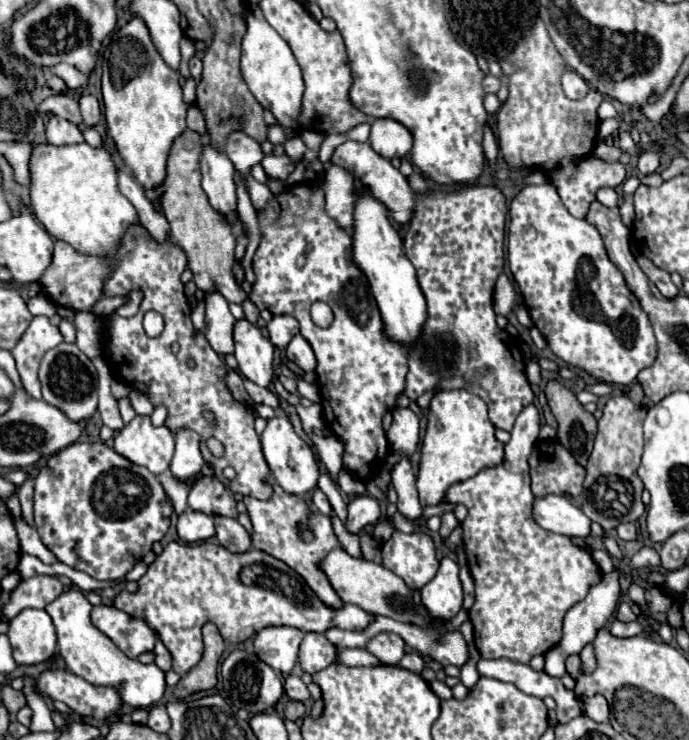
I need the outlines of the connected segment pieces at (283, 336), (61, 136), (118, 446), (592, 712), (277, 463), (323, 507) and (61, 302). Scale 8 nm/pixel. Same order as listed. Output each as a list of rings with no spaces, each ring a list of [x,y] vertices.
[[[279,314],[279,316],[271,318],[271,322],[267,324],[267,330],[269,330],[271,342],[279,348],[285,348],[289,344],[289,340],[299,332],[299,324],[293,316]]]
[[[51,116],[45,130],[47,130],[49,144],[55,144],[55,146],[67,146],[67,144],[85,142],[81,130],[75,124],[71,124],[69,120],[63,120],[59,116]]]
[[[135,416],[115,434],[115,450],[133,464],[145,466],[153,474],[169,470],[173,446],[173,432],[165,424],[153,426],[151,416]]]
[[[599,694],[587,698],[587,700],[583,702],[583,710],[585,710],[585,714],[587,714],[591,720],[595,720],[595,722],[607,722],[607,720],[609,720],[609,704],[607,704],[607,700],[603,700],[603,696],[599,696]]]
[[[281,412],[275,418],[271,418],[267,422],[267,428],[261,434],[261,448],[263,448],[263,456],[269,464],[269,474],[271,478],[287,492],[287,494],[295,494],[301,496],[305,492],[309,492],[315,484],[317,484],[317,476],[319,476],[319,466],[317,460],[313,456],[313,450],[307,446],[307,442],[303,438],[299,438],[289,422],[289,418]]]
[[[319,488],[313,490],[313,506],[315,506],[321,514],[325,514],[325,516],[331,514],[331,504],[329,504],[327,496],[323,496],[323,492],[319,492]]]
[[[55,242],[53,262],[41,276],[41,292],[55,304],[75,312],[93,312],[93,306],[103,298],[103,280],[107,280],[107,260],[97,256],[83,256],[73,250],[67,242]]]

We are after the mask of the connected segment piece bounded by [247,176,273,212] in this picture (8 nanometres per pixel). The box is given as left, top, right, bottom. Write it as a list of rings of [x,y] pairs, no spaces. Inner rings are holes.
[[[251,176],[247,178],[247,186],[249,186],[249,196],[251,196],[251,202],[253,202],[253,208],[255,208],[257,212],[261,212],[261,210],[267,206],[267,202],[273,198],[269,186],[257,182],[257,180],[251,178]]]

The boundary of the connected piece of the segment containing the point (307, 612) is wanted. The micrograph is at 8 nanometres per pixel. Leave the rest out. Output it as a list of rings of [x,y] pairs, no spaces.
[[[169,542],[137,582],[137,590],[121,590],[113,606],[143,620],[161,638],[173,658],[171,670],[179,676],[185,676],[202,658],[201,628],[205,622],[213,622],[227,642],[237,644],[267,626],[293,626],[319,634],[331,626],[361,632],[375,620],[355,604],[343,604],[341,608],[323,604],[299,574],[261,550],[251,548],[245,554],[231,554],[209,542],[199,546]]]

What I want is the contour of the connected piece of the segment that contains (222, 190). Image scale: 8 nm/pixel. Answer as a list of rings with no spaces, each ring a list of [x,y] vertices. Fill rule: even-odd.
[[[213,146],[203,148],[201,156],[201,174],[203,174],[203,190],[213,206],[227,224],[235,224],[239,220],[237,214],[237,184],[235,184],[235,168],[231,160],[217,152]]]

